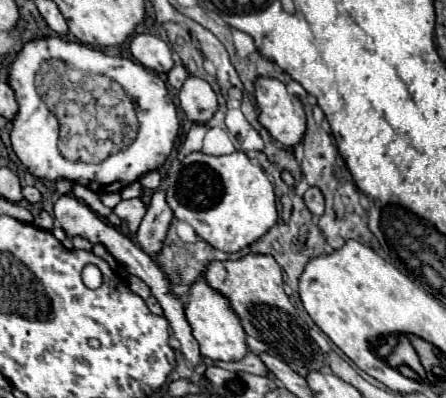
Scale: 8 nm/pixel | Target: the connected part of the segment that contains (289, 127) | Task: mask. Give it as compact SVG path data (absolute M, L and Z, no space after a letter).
M275 78L255 80L255 98L259 104L259 124L273 136L281 148L293 150L305 136L305 110L297 96L291 96L283 82Z

